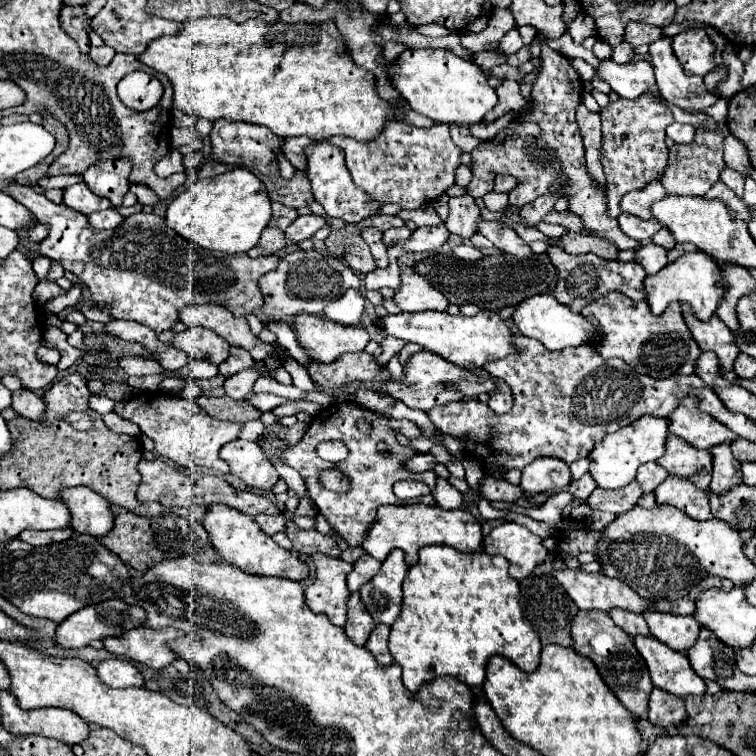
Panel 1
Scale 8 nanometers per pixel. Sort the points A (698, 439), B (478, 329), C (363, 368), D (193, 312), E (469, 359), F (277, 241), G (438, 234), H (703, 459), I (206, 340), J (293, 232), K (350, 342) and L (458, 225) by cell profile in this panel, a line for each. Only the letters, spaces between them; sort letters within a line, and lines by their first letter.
A
B E
C
D
F
G
H
I
J
K
L

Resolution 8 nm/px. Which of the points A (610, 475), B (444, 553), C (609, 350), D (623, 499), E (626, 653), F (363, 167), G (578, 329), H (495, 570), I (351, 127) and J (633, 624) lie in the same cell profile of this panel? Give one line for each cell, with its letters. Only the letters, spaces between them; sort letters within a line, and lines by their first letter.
A
B H
C
D
E
F
G
I
J

